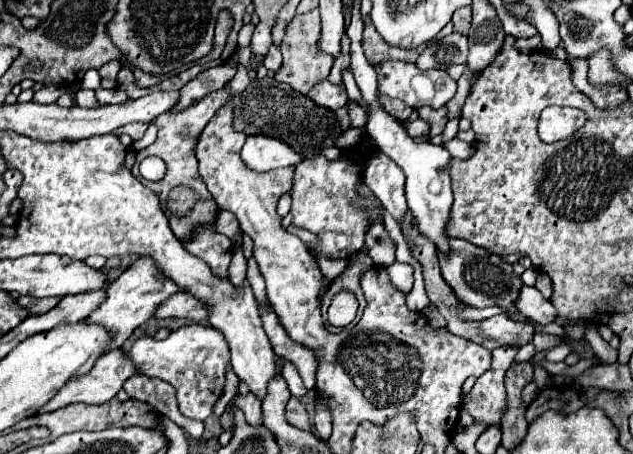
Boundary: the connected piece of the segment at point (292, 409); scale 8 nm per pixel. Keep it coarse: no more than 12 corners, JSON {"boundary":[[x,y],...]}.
{"boundary":[[294,396],[286,406],[286,420],[294,428],[310,430],[308,412]]}

